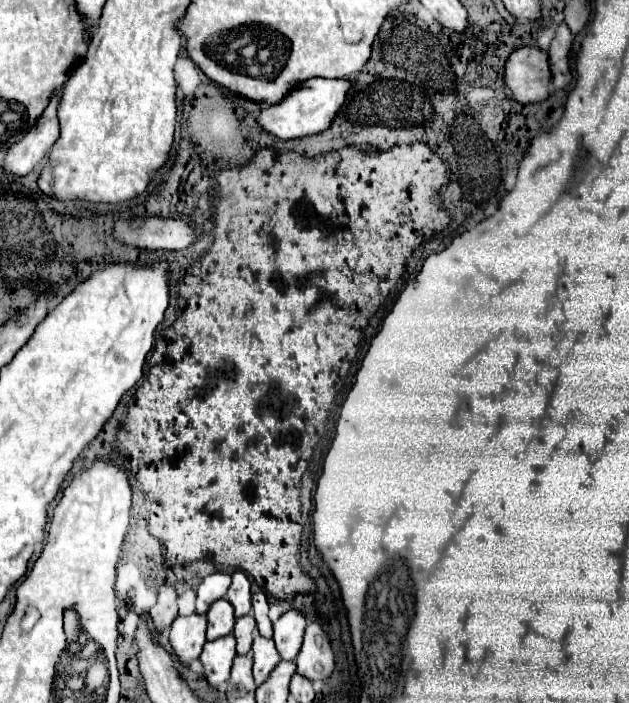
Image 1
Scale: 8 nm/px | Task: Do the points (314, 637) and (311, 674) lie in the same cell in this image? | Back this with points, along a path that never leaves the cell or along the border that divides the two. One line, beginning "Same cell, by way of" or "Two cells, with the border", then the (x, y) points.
Same cell, by way of (308, 655)

